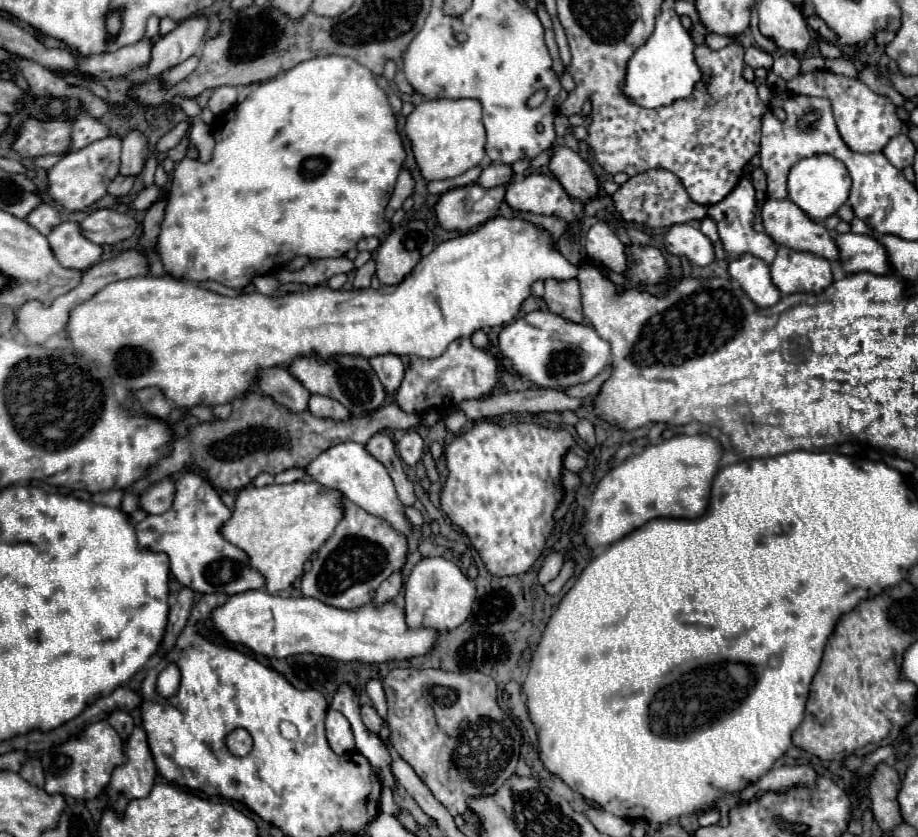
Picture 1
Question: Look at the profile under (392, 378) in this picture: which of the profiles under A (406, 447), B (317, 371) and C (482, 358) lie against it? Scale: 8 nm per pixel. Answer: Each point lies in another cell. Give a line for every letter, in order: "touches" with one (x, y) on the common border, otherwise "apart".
A: apart
B: touches (378, 377)
C: touches (401, 381)

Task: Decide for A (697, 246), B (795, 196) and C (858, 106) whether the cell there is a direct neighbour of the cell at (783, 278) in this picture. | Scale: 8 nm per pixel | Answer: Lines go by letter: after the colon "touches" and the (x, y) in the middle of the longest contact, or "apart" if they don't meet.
A: apart
B: apart
C: apart

